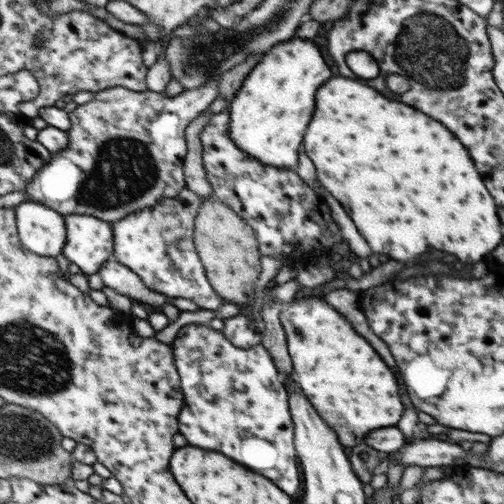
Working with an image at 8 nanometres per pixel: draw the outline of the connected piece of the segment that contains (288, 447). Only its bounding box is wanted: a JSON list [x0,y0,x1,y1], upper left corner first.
[170,323,300,496]

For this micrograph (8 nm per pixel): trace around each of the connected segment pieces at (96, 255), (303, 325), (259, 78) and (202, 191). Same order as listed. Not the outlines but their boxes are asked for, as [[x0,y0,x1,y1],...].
[[63,214,114,275],[279,294,404,446],[229,36,332,170],[183,113,214,200]]

